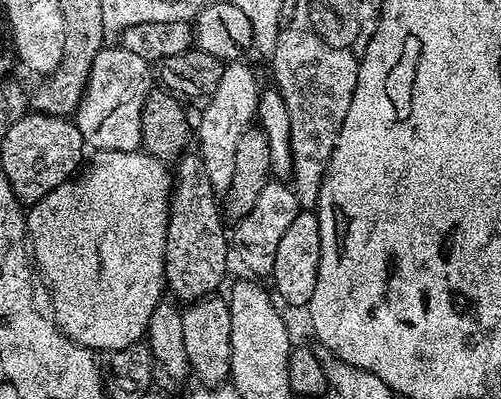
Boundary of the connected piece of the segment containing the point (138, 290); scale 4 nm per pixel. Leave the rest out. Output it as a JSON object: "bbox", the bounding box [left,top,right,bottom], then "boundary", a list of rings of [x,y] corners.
{"bbox":[27,150,171,354],"boundary":[[[141,150],[136,152],[97,152],[93,157],[95,157],[93,161],[91,161],[92,159],[88,161],[88,164],[90,163],[89,169],[87,169],[87,164],[87,167],[80,175],[66,180],[55,190],[51,190],[51,194],[47,194],[43,199],[36,201],[28,209],[27,240],[31,245],[31,256],[36,267],[38,264],[45,271],[46,278],[53,283],[53,312],[51,311],[53,323],[74,344],[81,344],[84,348],[96,350],[98,353],[110,354],[119,351],[121,348],[131,346],[148,333],[151,310],[155,310],[155,306],[163,299],[163,293],[166,291],[165,247],[167,246],[167,226],[169,225],[171,172],[170,169],[168,172],[161,165],[164,163],[158,157],[148,155]]]}

